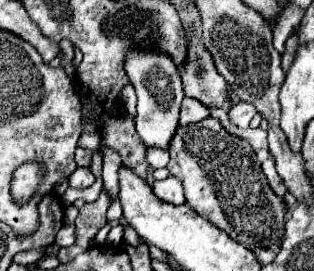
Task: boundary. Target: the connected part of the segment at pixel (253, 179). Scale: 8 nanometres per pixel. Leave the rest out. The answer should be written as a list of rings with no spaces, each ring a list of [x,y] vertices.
[[[217,118],[179,126],[169,148],[169,172],[185,186],[187,204],[247,248],[275,248],[285,238],[287,204],[273,194],[249,142],[229,134]]]

